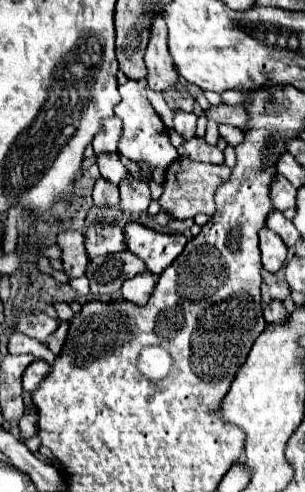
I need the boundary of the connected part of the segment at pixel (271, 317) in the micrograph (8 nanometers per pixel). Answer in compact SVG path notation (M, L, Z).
M272 300L266 308L264 308L264 318L268 324L276 324L276 322L286 322L288 314L286 308L282 304L282 300Z

